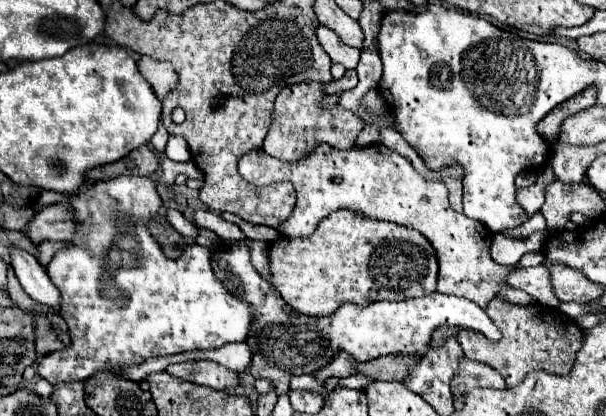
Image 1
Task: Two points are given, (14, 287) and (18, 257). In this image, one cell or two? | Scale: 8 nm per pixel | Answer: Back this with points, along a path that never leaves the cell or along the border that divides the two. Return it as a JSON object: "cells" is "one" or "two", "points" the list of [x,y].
{"cells":"two","points":[[15,272],[23,290],[35,302],[50,308],[53,312]]}

